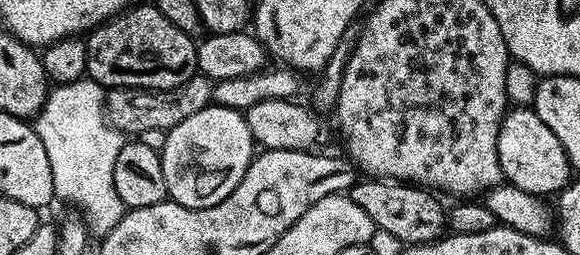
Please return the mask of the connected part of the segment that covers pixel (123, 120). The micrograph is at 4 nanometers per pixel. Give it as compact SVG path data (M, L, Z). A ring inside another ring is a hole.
M197 74L182 86L167 90L110 88L104 94L104 115L113 128L125 134L139 134L146 130L167 132L169 128L178 126L178 122L186 122L190 114L198 114L198 110L209 107L212 85L213 81L208 77Z

